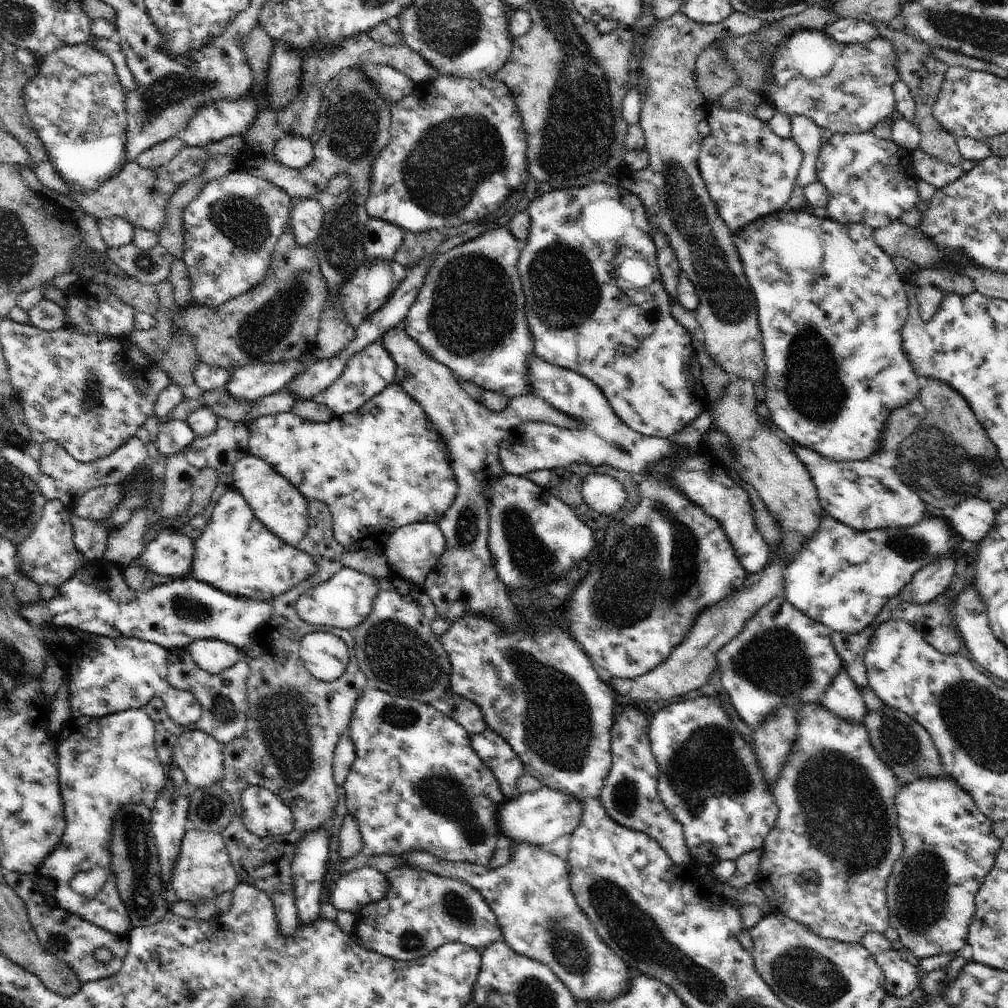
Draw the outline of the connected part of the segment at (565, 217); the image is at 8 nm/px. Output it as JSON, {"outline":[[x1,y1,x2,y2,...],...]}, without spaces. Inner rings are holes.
{"outline":[[608,181,594,182,594,184,588,184,588,186,578,188,557,188,550,190,550,192,546,192,546,194,542,194,539,198,536,198,528,206,526,212,529,215,529,234,525,247,520,254,517,268,525,295,526,320,528,320,532,338,534,338,535,355,546,360,546,362,550,362,550,364,554,364,554,366,560,366,560,368,578,372,578,374,588,378,593,384,596,384,600,388,600,392,604,394,604,398,610,402,615,416,618,416,623,424,626,424,626,426,632,428,635,432,650,437,671,439,682,428,686,428,688,424,692,424,694,420,698,420,698,416,702,416,702,412,708,410,711,401,709,400,706,388,704,388,705,385,701,380,701,367,698,363,694,346,692,346,690,334,682,324,679,324,672,317,670,298,665,292,657,264,657,247,653,240,653,228,650,228,646,210,638,195,627,192,618,185,610,186],[626,258,640,258,650,264,650,268,654,272,654,282,648,288,638,290,630,282,624,280,622,276,619,276,618,268]]}

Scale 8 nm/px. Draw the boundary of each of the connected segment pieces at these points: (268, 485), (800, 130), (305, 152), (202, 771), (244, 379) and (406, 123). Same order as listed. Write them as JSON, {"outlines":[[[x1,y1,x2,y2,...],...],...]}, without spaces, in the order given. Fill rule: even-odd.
{"outlines":[[[247,455,234,464,232,489,237,491,248,502,248,505,256,518,270,528,270,532,276,534,282,542,289,546,296,547,300,540,308,532,310,518,308,511,308,501,284,476,253,455]],[[790,116,790,120,790,139,798,144,798,148,800,148,803,155,796,183,804,189,808,184,812,184,814,180,817,180,816,160,824,146,821,136,822,128,814,124,808,116]],[[282,134,274,144,274,158,290,169,302,170,314,160,313,146,309,138]],[[190,729,180,734,173,749,172,763,178,766,194,790,208,788,223,778,223,745,202,730]],[[301,357,288,362,242,366,223,387,234,400,256,402,287,387,306,368]],[[440,75,432,82,417,84,414,92,392,105,392,122,389,129,390,142,374,160,372,172,370,172,371,186,368,200,366,200,368,217,378,218,394,224,402,228,404,232,409,231,414,234,420,234,420,232,438,230,442,227,452,228,464,223,475,223,478,220,482,220,485,216,494,214,512,193,520,190,530,180,527,158,527,134,522,124,522,116,518,110,508,86,493,77,476,80]]]}

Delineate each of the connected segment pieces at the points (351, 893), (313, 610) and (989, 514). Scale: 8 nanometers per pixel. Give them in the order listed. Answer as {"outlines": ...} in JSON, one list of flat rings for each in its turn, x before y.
{"outlines":[[[368,866,356,868,337,880,330,903,337,910,358,915,366,905,381,901,389,890,387,873]],[[342,568,330,580,308,588,297,601,299,618,310,625,332,626,354,631,372,612,374,599,379,595,379,580,350,568]],[[970,497,950,508,947,518,962,540,980,543,992,532,997,512,998,506]]]}

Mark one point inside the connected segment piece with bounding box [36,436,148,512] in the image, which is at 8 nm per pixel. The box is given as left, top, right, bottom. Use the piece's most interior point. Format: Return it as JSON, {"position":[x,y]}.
{"position":[61,477]}

